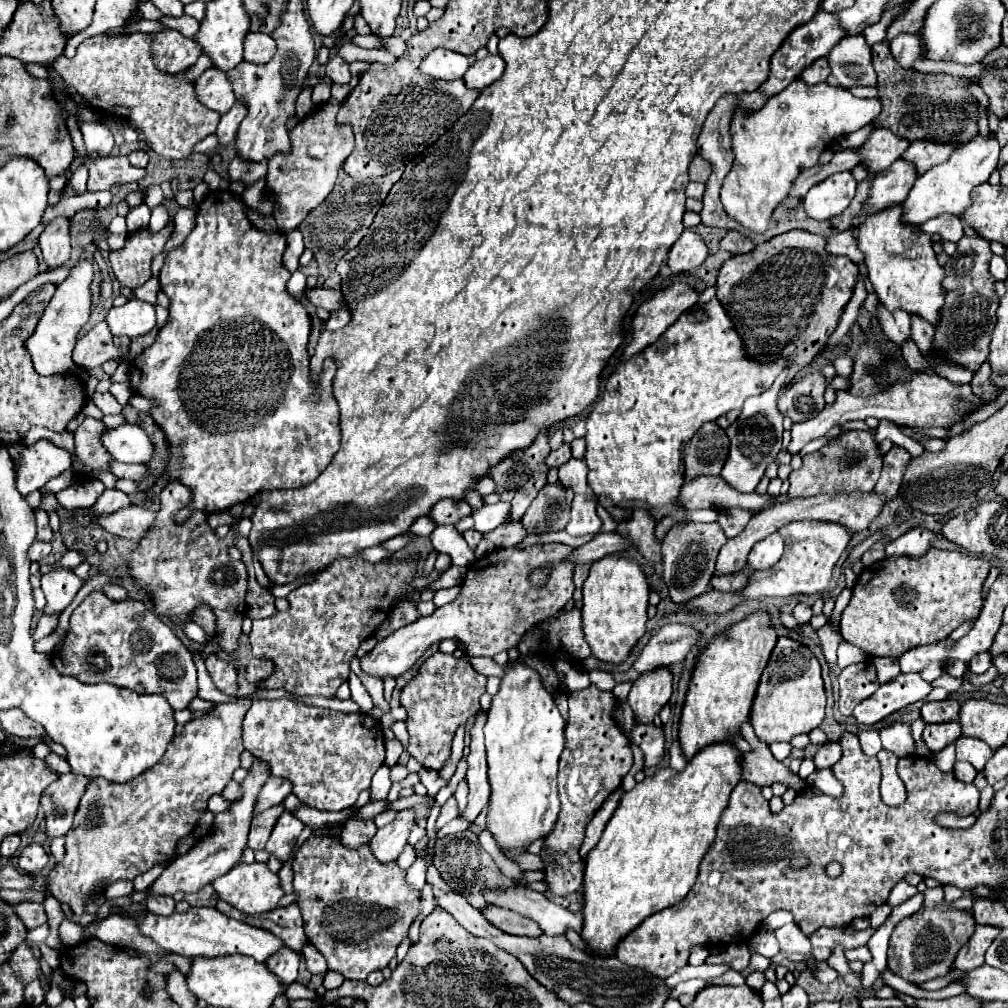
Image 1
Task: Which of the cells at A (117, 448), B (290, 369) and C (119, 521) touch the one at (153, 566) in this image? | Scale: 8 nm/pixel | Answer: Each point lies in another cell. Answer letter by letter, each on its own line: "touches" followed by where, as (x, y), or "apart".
A: apart
B: touches (188, 504)
C: touches (150, 530)

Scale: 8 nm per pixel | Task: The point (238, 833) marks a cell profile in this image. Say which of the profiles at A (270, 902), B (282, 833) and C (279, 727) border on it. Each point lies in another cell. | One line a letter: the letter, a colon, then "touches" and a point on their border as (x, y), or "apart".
A: touches (226, 872)
B: apart
C: touches (265, 762)

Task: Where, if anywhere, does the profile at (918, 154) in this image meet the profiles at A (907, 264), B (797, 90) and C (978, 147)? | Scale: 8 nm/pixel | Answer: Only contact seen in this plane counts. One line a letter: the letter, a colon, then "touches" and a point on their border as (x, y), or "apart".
A: apart
B: apart
C: touches (939, 163)

